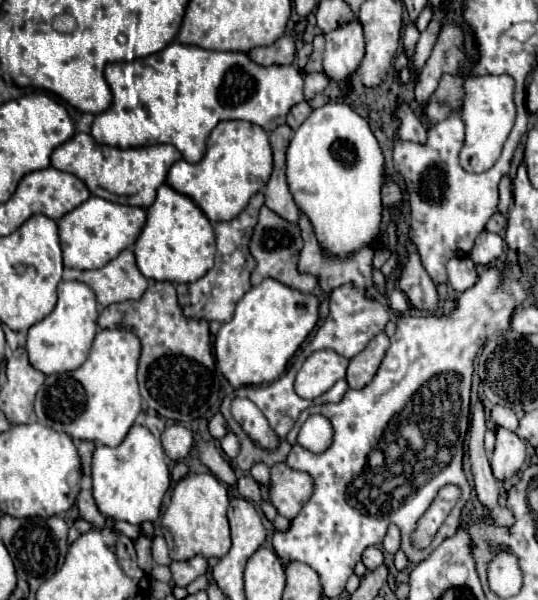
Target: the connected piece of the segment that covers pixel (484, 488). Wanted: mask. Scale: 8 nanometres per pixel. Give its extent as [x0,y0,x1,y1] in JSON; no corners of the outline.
[469,402,511,524]

